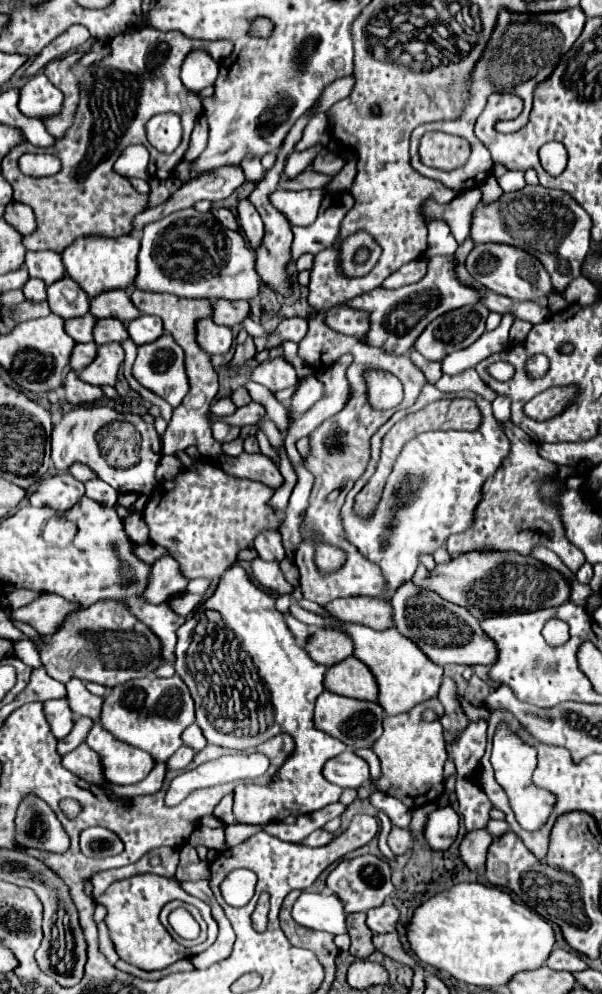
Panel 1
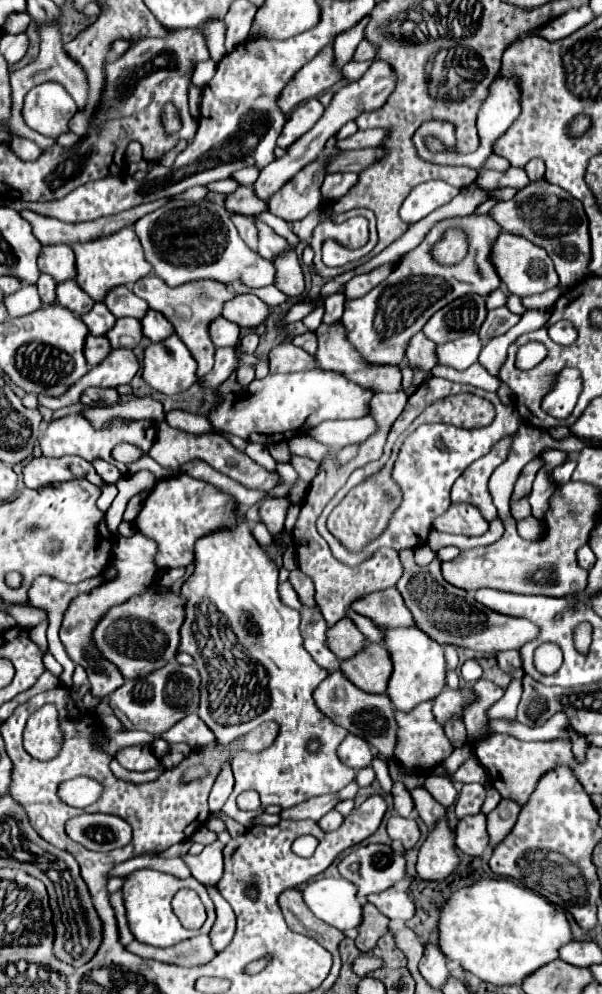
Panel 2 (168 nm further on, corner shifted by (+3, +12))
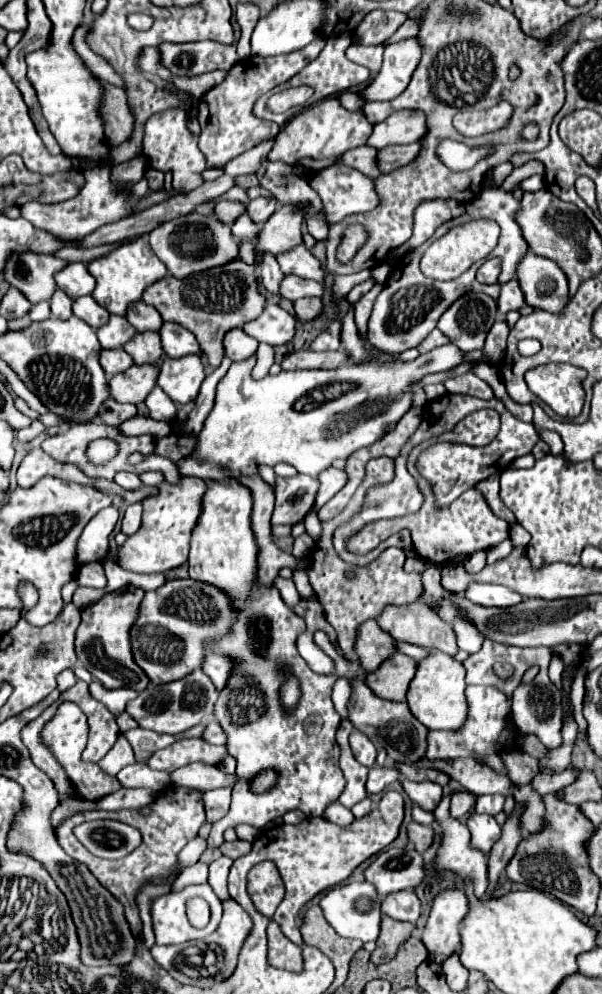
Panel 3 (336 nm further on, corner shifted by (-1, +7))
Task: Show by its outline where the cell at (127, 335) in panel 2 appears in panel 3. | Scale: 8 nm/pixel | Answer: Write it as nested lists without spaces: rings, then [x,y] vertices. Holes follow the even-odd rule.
[[[147,331],[147,333],[137,333],[137,337],[133,341],[129,341],[123,347],[137,365],[147,365],[147,363],[157,363],[157,359],[161,359],[165,355],[165,351],[161,349],[161,337],[159,333]]]

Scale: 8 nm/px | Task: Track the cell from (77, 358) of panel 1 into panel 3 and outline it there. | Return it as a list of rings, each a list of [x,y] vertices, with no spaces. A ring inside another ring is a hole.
[[[103,349],[101,353],[101,367],[105,369],[107,377],[127,371],[133,365],[133,359],[123,349]]]

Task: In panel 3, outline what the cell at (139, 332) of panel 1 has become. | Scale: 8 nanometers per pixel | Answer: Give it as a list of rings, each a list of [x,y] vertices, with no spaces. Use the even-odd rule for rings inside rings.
[[[163,323],[161,331],[161,343],[167,353],[167,357],[185,357],[185,355],[203,355],[201,347],[197,345],[197,339],[193,333],[183,329],[175,323]]]

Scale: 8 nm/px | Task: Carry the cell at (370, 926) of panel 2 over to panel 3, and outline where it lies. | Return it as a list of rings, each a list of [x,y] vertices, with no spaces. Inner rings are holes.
[[[383,917],[381,921],[381,935],[377,939],[377,949],[371,953],[371,963],[381,965],[395,957],[397,949],[411,937],[415,931],[413,923],[393,921],[391,917]]]

